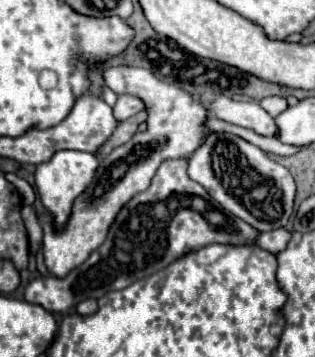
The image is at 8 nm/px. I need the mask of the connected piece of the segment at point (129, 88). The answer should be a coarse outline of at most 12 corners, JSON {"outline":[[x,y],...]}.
{"outline":[[90,63],[148,129],[112,149],[56,229],[38,217],[44,265],[66,277],[162,161],[190,157],[208,111],[150,69]]}

